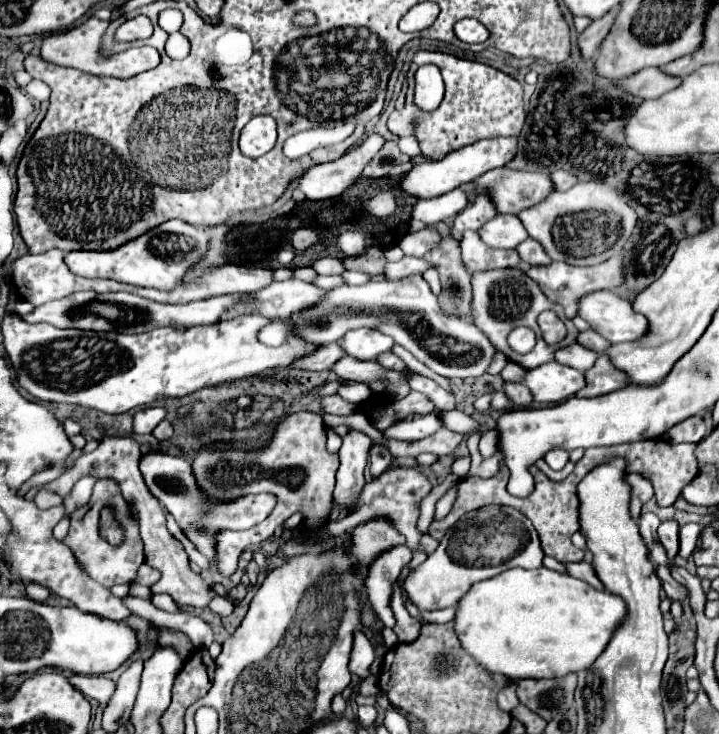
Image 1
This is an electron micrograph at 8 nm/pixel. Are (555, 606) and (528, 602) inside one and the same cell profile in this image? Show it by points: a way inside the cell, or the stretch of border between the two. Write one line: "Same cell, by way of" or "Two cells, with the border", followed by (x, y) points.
Same cell, by way of (542, 605)

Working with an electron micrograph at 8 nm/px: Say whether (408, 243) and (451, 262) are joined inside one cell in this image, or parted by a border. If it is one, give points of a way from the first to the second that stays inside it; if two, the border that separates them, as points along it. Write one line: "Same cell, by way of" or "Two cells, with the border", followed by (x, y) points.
Two cells, with the border (423, 258), (428, 253), (430, 247)

